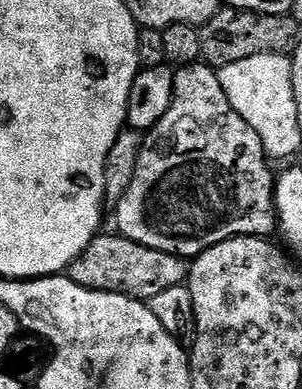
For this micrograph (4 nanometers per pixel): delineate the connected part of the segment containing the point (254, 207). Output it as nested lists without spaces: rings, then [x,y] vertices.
[[[197,62],[177,67],[175,73],[174,102],[170,106],[170,110],[166,110],[166,118],[162,118],[162,122],[158,122],[158,126],[154,126],[152,131],[144,136],[144,145],[138,158],[138,170],[134,170],[134,178],[126,190],[126,194],[120,199],[120,203],[115,205],[116,224],[120,227],[117,228],[119,235],[130,238],[142,246],[150,246],[154,250],[162,250],[185,258],[200,256],[206,250],[210,250],[210,246],[218,246],[230,238],[238,238],[239,236],[271,237],[273,235],[271,232],[275,233],[278,228],[276,222],[276,186],[274,172],[268,169],[270,159],[264,152],[262,139],[251,128],[250,123],[246,122],[231,106],[226,91],[222,88],[217,76],[217,69],[203,62]]]

